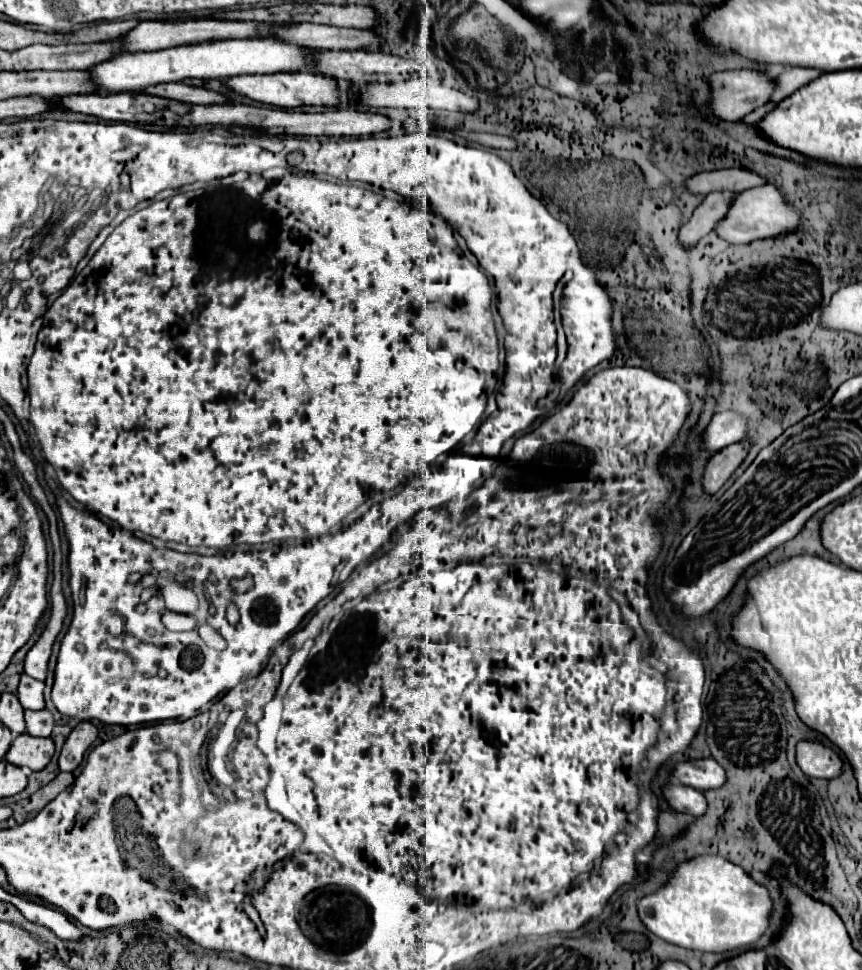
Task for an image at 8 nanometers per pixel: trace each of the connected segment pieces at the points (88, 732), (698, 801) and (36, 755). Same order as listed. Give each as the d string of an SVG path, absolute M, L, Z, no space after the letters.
M88 720L80 722L64 742L64 748L58 758L60 770L64 770L64 772L76 770L82 764L84 754L90 748L90 744L96 740L96 736L98 736L98 730L92 722L88 722Z
M666 784L662 786L662 796L676 812L684 812L690 816L702 816L702 812L706 812L706 798L690 786Z
M22 734L14 740L6 760L14 766L26 766L32 772L40 772L48 766L54 754L52 738L32 738L30 734Z

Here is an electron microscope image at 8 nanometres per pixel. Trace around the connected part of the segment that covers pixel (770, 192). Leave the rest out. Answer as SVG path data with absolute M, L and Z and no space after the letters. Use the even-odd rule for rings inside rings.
M762 184L762 186L736 194L730 202L728 214L718 222L714 232L730 244L748 244L758 238L780 236L782 232L788 234L796 226L798 226L798 212L794 212L794 208L790 208L790 204L786 204L786 200L782 200L782 194L778 192L778 188L774 188L770 184Z

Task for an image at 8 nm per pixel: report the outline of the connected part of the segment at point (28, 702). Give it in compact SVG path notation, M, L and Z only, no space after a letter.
M22 674L20 686L18 686L18 698L26 710L42 710L44 708L44 682L38 682Z

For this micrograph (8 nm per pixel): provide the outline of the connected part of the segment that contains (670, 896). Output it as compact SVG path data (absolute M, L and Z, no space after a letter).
M702 854L678 864L664 886L660 886L654 894L636 900L636 908L644 926L670 944L696 952L730 952L742 946L750 948L764 934L768 928L768 912L772 910L772 900L768 898L768 890L756 884L736 864L722 856Z

